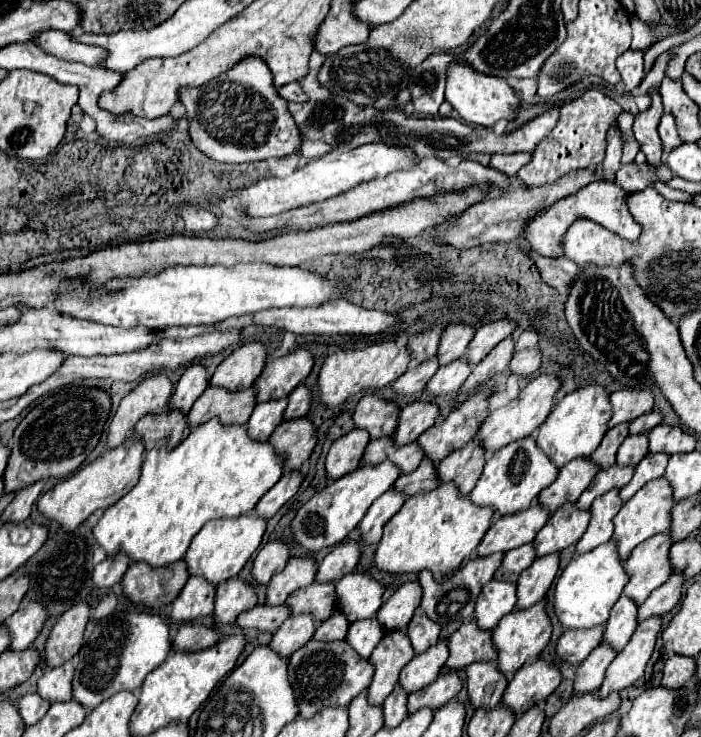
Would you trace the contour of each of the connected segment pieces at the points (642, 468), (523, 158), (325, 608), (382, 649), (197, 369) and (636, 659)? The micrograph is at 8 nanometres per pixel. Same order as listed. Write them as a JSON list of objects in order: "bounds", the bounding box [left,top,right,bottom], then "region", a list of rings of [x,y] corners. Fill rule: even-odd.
[{"bounds":[619,455,669,501],"region":[[[647,455],[645,459],[641,459],[641,463],[635,467],[635,475],[633,479],[619,491],[621,501],[629,501],[633,497],[635,491],[639,491],[645,483],[661,477],[665,473],[665,463],[667,463],[669,455]]]},{"bounds":[491,153,529,175],"region":[[[515,153],[515,155],[491,155],[491,165],[497,167],[499,171],[505,171],[507,175],[517,175],[517,171],[529,161],[529,153]]]},{"bounds":[287,583,335,623],"region":[[[311,583],[305,589],[295,591],[289,595],[287,605],[291,609],[291,615],[307,613],[313,617],[313,621],[321,623],[333,615],[335,609],[335,585],[329,583]]]},{"bounds":[367,631,413,705],"region":[[[403,631],[385,633],[369,657],[369,663],[375,667],[373,683],[367,689],[371,705],[381,705],[389,697],[399,681],[399,671],[413,659],[413,655],[413,647]]]},{"bounds":[169,365,209,413],"region":[[[191,365],[183,377],[179,379],[179,383],[173,389],[173,395],[169,399],[169,407],[181,411],[181,413],[189,413],[191,405],[197,401],[197,397],[207,389],[209,385],[209,375],[205,371],[205,367],[201,365]]]},{"bounds":[599,617,661,699],"region":[[[659,617],[641,621],[637,625],[629,643],[613,659],[613,663],[609,665],[609,669],[605,673],[605,681],[599,687],[601,699],[611,695],[613,691],[623,691],[623,689],[631,687],[637,679],[643,677],[645,665],[647,665],[647,661],[653,653],[653,647],[655,647],[655,637],[659,633],[659,627],[661,627]]]}]

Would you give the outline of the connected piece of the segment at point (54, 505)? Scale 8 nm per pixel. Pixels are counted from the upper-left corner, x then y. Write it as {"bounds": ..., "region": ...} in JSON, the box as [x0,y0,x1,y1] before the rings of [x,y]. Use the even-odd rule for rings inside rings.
{"bounds":[37,439,145,533],"region":[[[127,439],[125,443],[121,443],[121,447],[103,453],[93,463],[85,465],[83,469],[75,471],[73,475],[65,477],[63,481],[59,481],[51,491],[43,493],[39,497],[39,501],[37,501],[39,513],[45,519],[55,521],[61,527],[61,531],[71,533],[89,515],[93,515],[97,509],[111,507],[123,495],[127,495],[127,491],[131,491],[131,487],[137,483],[139,473],[141,473],[143,453],[145,453],[145,445],[143,443],[137,443],[137,439]]]}

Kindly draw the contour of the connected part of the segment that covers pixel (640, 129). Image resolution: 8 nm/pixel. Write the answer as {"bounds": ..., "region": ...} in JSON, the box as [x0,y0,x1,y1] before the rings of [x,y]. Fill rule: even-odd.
{"bounds":[633,89,663,165],"region":[[[655,89],[651,93],[651,105],[649,109],[641,111],[637,117],[635,117],[635,125],[633,125],[633,137],[635,141],[641,145],[647,161],[651,165],[663,165],[663,143],[659,139],[659,133],[657,133],[657,125],[659,125],[659,119],[663,115],[663,107],[661,107],[661,95],[659,95],[659,89]]]}

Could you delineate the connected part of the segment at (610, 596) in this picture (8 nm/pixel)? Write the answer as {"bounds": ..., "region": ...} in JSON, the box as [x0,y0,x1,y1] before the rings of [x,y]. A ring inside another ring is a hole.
{"bounds":[553,541,629,629],"region":[[[607,541],[589,553],[573,557],[555,585],[553,611],[559,623],[565,629],[591,629],[597,625],[605,625],[605,621],[609,619],[611,607],[621,597],[621,591],[627,581],[629,577],[623,571],[623,565],[613,541]]]}

